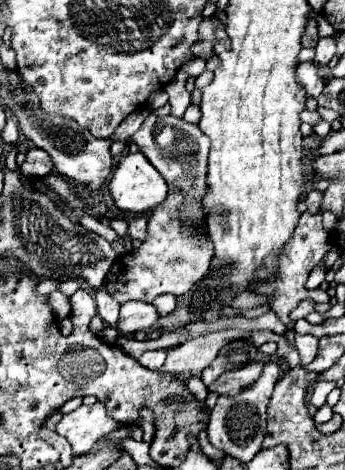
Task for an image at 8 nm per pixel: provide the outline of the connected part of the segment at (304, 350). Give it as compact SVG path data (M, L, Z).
M298 334L294 346L296 346L298 354L300 354L300 364L306 366L306 364L310 364L314 360L314 356L318 352L318 338L310 336L310 334L306 334L306 336Z

